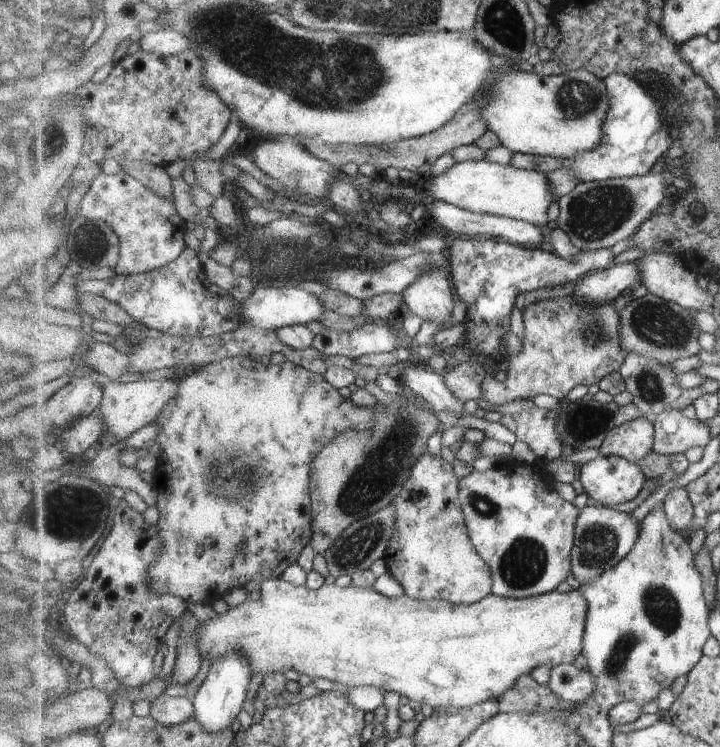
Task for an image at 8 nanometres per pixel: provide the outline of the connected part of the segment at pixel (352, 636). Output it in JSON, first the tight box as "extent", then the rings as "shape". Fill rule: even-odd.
{"extent":[196,578,589,709],"shape":[[[271,578],[260,584],[260,598],[258,601],[243,602],[238,606],[229,608],[223,615],[215,614],[206,624],[202,623],[202,628],[196,635],[200,638],[202,658],[208,656],[207,658],[211,659],[211,664],[214,663],[215,659],[224,657],[230,650],[238,650],[250,658],[254,672],[264,674],[263,676],[283,673],[285,670],[294,670],[298,674],[307,675],[309,678],[321,677],[332,681],[333,684],[341,684],[341,686],[351,689],[356,687],[382,687],[387,691],[397,692],[401,697],[418,701],[421,704],[429,704],[433,709],[441,706],[472,708],[474,705],[490,699],[500,700],[501,696],[506,691],[509,691],[509,688],[512,688],[520,677],[529,674],[533,668],[537,668],[541,664],[551,664],[557,667],[558,665],[575,662],[577,656],[584,652],[589,608],[588,598],[575,586],[572,592],[563,594],[552,591],[545,595],[525,599],[505,599],[490,595],[473,605],[459,605],[436,599],[415,599],[408,595],[402,598],[388,598],[374,589],[363,589],[352,584],[346,588],[339,588],[337,584],[332,583],[331,579],[322,588],[309,589],[307,585],[296,586],[283,578]]]}

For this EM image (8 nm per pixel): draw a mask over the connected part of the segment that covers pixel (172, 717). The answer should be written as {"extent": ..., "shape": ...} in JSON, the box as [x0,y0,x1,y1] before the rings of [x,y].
{"extent":[150,696,196,725],"shape":[[[173,696],[158,697],[150,704],[150,715],[163,725],[181,725],[191,717],[195,717],[196,711],[193,700]]]}

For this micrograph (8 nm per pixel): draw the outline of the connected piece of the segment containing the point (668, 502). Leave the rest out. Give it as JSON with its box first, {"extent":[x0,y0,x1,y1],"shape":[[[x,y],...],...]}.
{"extent":[662,486,696,532],"shape":[[[686,486],[670,491],[662,504],[670,525],[676,532],[681,532],[693,525],[696,517],[694,503],[691,502]]]}

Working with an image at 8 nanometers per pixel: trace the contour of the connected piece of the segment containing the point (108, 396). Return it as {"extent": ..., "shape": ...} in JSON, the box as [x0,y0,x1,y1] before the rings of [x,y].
{"extent":[97,378,178,442],"shape":[[[108,378],[105,380],[104,388],[104,400],[97,413],[108,425],[108,434],[119,442],[124,442],[141,428],[155,422],[178,396],[178,382],[172,378],[157,378],[157,380],[143,378],[126,384]]]}

